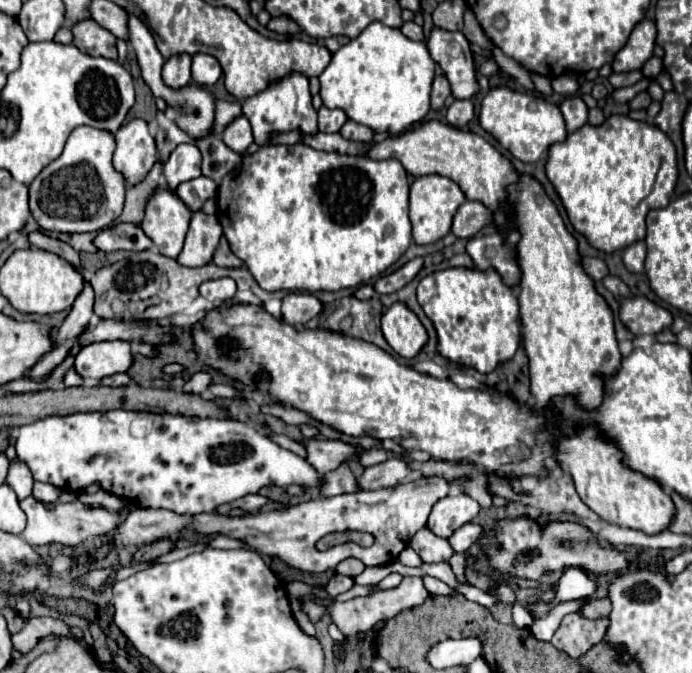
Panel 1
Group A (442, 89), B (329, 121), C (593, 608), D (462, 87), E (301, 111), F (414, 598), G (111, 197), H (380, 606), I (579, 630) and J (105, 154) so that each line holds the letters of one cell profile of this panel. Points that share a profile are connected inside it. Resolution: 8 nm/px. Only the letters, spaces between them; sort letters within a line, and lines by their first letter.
A
B
C
D
E
F H
G J
I

